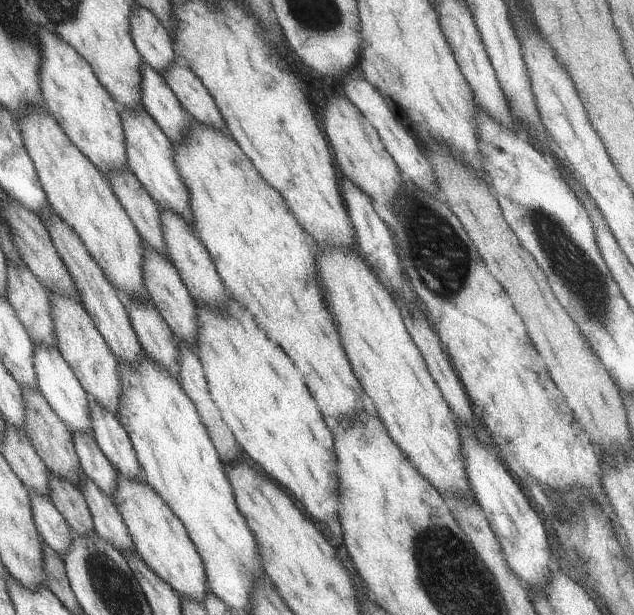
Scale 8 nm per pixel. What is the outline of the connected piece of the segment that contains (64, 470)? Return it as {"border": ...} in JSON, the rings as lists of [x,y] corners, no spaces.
{"border":[[[36,388],[22,389],[23,407],[25,408],[25,426],[23,431],[30,438],[36,453],[40,459],[46,464],[50,473],[56,477],[68,480],[73,486],[76,486],[81,491],[82,469],[79,464],[79,459],[73,444],[73,435],[68,429],[68,426],[59,419],[58,415],[48,405],[46,399]]]}

